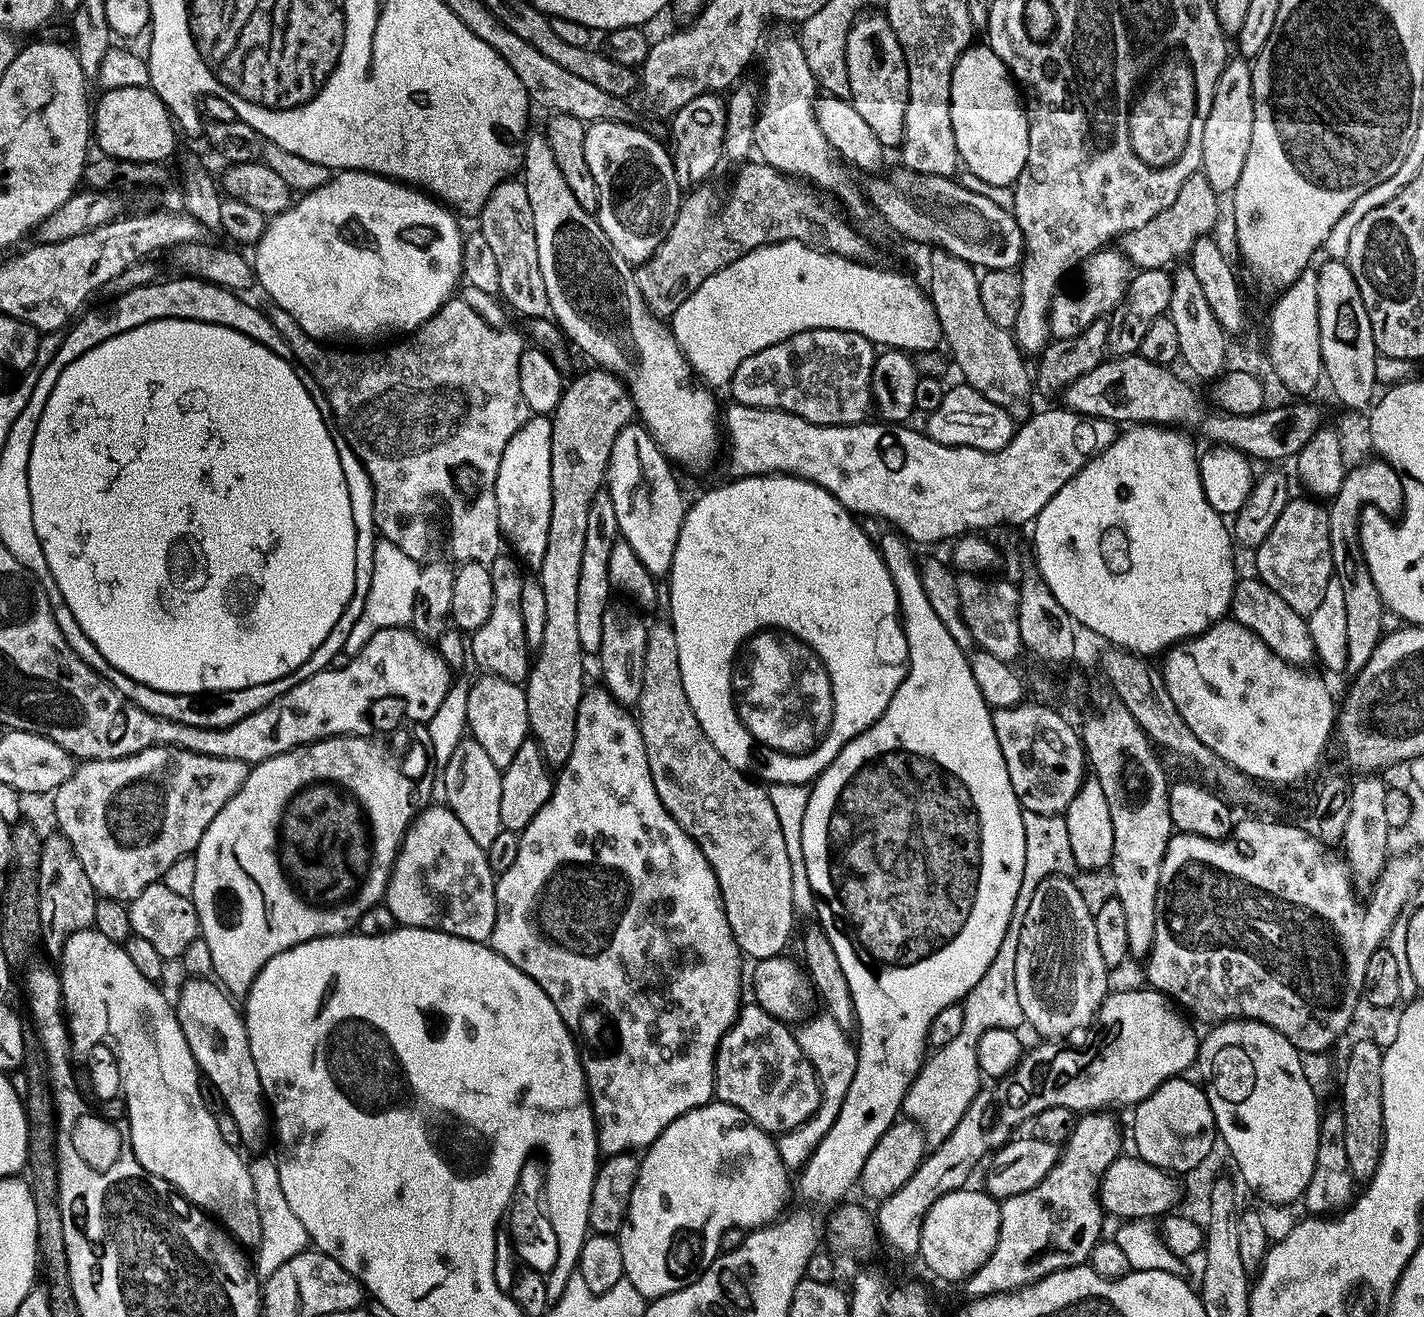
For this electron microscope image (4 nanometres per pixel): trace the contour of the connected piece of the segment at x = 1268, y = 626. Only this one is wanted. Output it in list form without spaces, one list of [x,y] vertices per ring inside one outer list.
[[[1259,578],[1251,579],[1241,579],[1237,583],[1232,599],[1231,619],[1246,626],[1246,630],[1250,630],[1258,638],[1262,638],[1262,642],[1266,642],[1266,646],[1270,646],[1270,650],[1286,663],[1293,666],[1308,666],[1311,660],[1315,661],[1317,653],[1309,621],[1294,614],[1294,610],[1290,610],[1290,606],[1286,606],[1286,602],[1282,602],[1282,598],[1278,598],[1278,594],[1274,594],[1274,590],[1270,590],[1270,586],[1263,584]]]

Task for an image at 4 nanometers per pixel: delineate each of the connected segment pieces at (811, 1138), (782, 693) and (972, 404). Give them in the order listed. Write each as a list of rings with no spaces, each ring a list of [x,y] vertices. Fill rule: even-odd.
[[[810,1028],[799,1029],[797,1040],[803,1053],[806,1054],[816,1070],[816,1075],[822,1085],[822,1099],[820,1108],[813,1119],[808,1120],[798,1130],[785,1132],[779,1137],[780,1157],[789,1170],[803,1169],[804,1165],[815,1154],[820,1141],[826,1138],[826,1134],[838,1122],[838,1114],[842,1110],[846,1094],[849,1093],[850,1086],[853,1085],[854,1077],[857,1074],[857,1062],[859,1060],[859,1055],[854,1052],[852,1054],[831,1054],[829,1048],[824,1046],[828,1042],[827,1038],[824,1036],[818,1038]]]
[[[750,476],[747,478],[736,478],[731,481],[733,484],[724,484],[721,488],[716,488],[713,492],[708,492],[695,505],[689,507],[688,516],[682,526],[682,538],[678,538],[678,550],[674,554],[674,566],[670,583],[672,583],[672,617],[670,623],[678,638],[678,666],[682,666],[682,686],[686,686],[686,698],[690,698],[690,706],[694,706],[694,714],[698,714],[698,722],[710,742],[714,742],[714,750],[730,762],[738,771],[745,773],[765,785],[773,784],[807,784],[811,785],[823,774],[828,767],[842,754],[842,750],[854,738],[858,738],[870,726],[874,726],[886,714],[894,694],[904,684],[904,679],[908,676],[910,667],[910,657],[908,654],[908,639],[904,633],[904,622],[900,615],[900,599],[898,590],[894,586],[894,578],[890,570],[886,570],[886,562],[883,555],[870,537],[864,533],[864,528],[859,519],[848,509],[844,508],[826,490],[819,488],[817,484],[811,484],[805,480],[800,480],[797,476]]]
[[[967,386],[949,387],[944,393],[942,406],[927,417],[926,434],[934,442],[947,448],[973,448],[983,452],[1002,450],[1013,440],[1018,431],[1017,421],[1008,415],[1002,406],[994,406],[978,390]]]

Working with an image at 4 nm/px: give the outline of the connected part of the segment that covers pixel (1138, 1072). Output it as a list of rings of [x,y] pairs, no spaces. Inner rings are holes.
[[[1155,990],[1147,991],[1113,991],[1104,1000],[1099,1016],[1104,1020],[1104,1024],[1108,1024],[1110,1030],[1108,1048],[1104,1048],[1104,1056],[1100,1056],[1100,1060],[1096,1060],[1096,1064],[1088,1068],[1088,1076],[1083,1076],[1080,1084],[1074,1085],[1072,1092],[1067,1092],[1060,1099],[1060,1107],[1071,1108],[1077,1114],[1102,1112],[1116,1108],[1129,1107],[1128,1109],[1131,1109],[1146,1098],[1150,1098],[1150,1094],[1154,1094],[1166,1082],[1183,1077],[1187,1073],[1184,1071],[1192,1063],[1197,1063],[1202,1043],[1201,1037],[1199,1035],[1196,1037],[1195,1030],[1183,1020],[1185,1017],[1173,1007],[1169,997]]]

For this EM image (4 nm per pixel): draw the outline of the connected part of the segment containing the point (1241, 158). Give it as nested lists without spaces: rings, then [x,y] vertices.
[[[1243,58],[1229,59],[1218,78],[1214,106],[1210,106],[1210,118],[1206,118],[1206,134],[1202,134],[1202,171],[1221,198],[1227,197],[1227,192],[1235,193],[1238,182],[1242,182],[1242,170],[1246,170],[1246,158],[1250,158],[1250,142],[1254,142],[1252,69],[1253,65]]]

